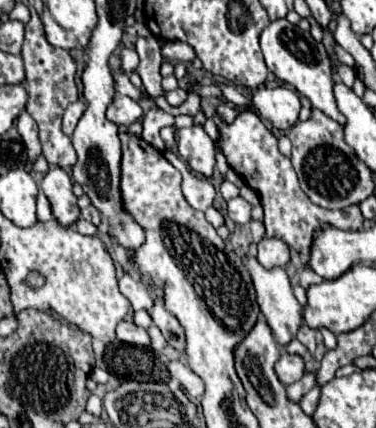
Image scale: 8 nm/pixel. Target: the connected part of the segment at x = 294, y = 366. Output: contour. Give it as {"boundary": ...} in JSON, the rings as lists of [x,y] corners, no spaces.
{"boundary":[[[283,351],[281,359],[275,365],[275,371],[277,371],[277,377],[281,379],[283,385],[291,385],[303,377],[305,363],[303,363],[301,355],[289,355],[287,351]]]}

